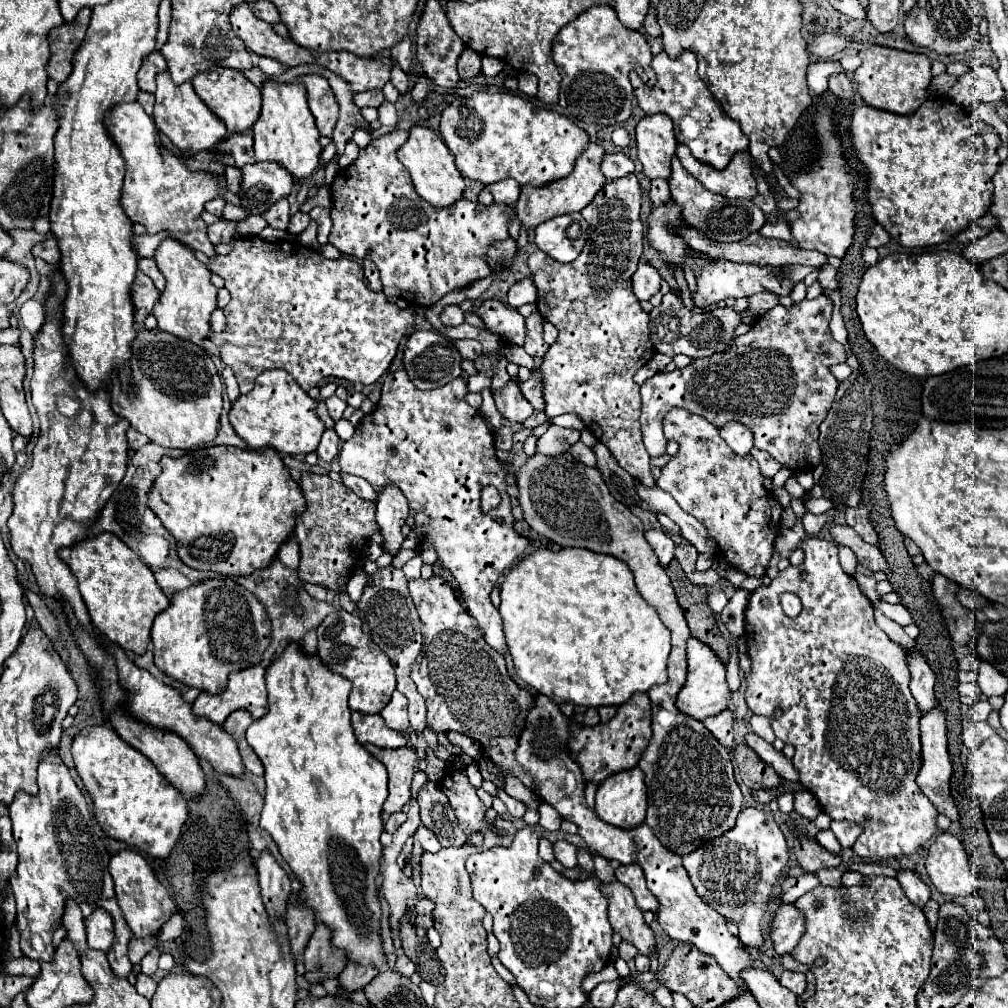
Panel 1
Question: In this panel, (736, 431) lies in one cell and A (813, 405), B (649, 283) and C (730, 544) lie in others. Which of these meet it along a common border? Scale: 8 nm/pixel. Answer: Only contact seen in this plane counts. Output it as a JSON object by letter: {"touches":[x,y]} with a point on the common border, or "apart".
{"A":{"touches":[742,424]},"B":"apart","C":{"touches":[730,446]}}

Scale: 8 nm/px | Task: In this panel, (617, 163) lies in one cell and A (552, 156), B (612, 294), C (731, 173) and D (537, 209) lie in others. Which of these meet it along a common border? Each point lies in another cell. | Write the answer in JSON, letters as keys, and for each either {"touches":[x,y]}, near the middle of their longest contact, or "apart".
{"A":"apart","B":{"touches":[619,176]},"C":"apart","D":{"touches":[600,167]}}

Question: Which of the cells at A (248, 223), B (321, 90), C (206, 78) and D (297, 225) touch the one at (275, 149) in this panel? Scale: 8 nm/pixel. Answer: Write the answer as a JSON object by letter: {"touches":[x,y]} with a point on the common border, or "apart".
{"A":"apart","B":{"touches":[308,106]},"C":{"touches":[260,109]},"D":"apart"}

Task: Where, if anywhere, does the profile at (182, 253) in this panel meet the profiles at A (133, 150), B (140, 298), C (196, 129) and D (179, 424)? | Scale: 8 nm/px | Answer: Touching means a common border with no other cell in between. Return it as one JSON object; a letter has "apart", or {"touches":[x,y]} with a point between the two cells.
{"A":{"touches":[183,243]},"B":{"touches":[155,302]},"C":"apart","D":{"touches":[178,337]}}

